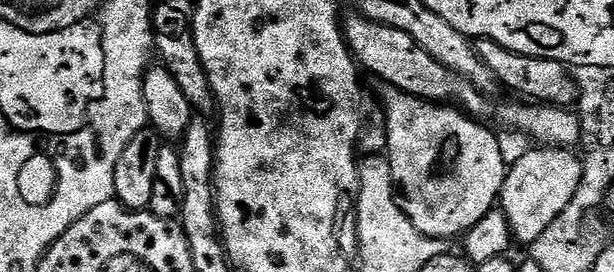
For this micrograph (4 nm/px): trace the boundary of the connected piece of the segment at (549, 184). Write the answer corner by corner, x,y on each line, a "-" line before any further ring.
533,148
522,160
517,160
507,171
507,179
503,181
503,191
499,193
499,202
509,220
512,239
516,243
530,244
569,208
569,200
573,200
573,192
577,192
577,184
581,184
583,163
580,155
575,155
574,149
561,150
558,148

